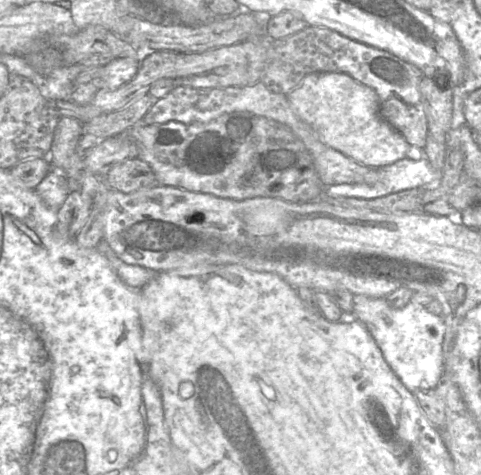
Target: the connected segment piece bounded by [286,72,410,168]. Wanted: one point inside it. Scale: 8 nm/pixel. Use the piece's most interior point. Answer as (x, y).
(345, 114)

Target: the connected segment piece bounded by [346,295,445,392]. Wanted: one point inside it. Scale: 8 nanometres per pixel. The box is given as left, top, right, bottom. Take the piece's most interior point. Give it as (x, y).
(409, 338)

